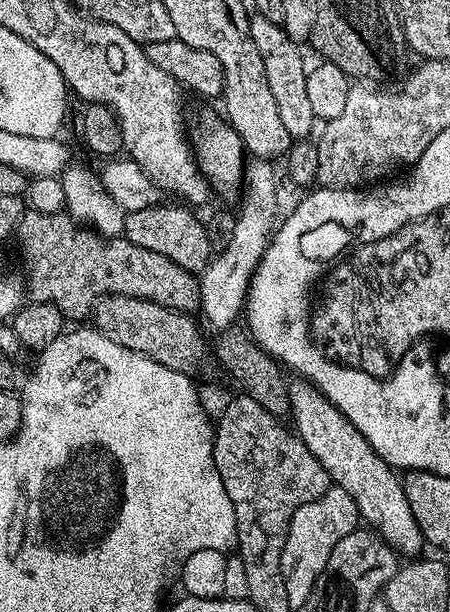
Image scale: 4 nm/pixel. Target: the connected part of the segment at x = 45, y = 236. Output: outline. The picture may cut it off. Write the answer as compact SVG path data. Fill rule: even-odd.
M66 212L24 213L23 219L19 221L18 238L19 254L23 257L25 290L30 301L53 304L63 313L64 319L83 318L86 314L88 317L95 303L109 294L144 298L184 312L194 311L198 307L199 283L192 271L173 264L173 260L165 260L165 256L160 256L157 252L149 252L149 248L137 248L137 244L133 244L126 236L104 238L93 229L80 228L75 219Z

